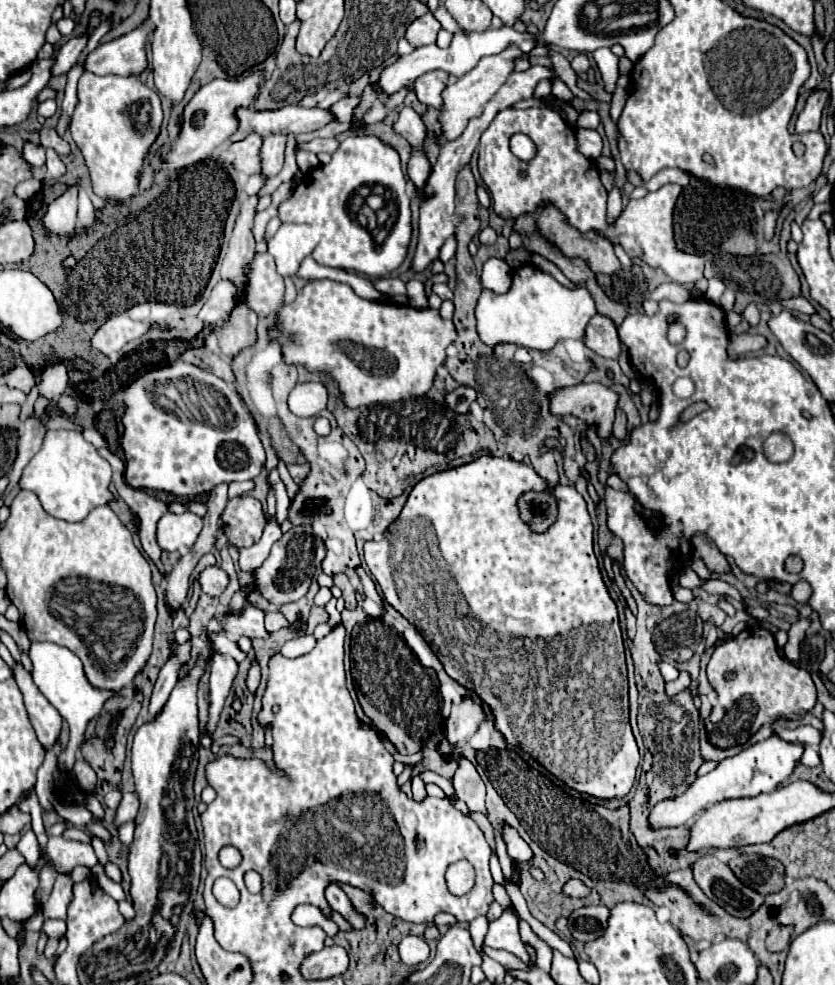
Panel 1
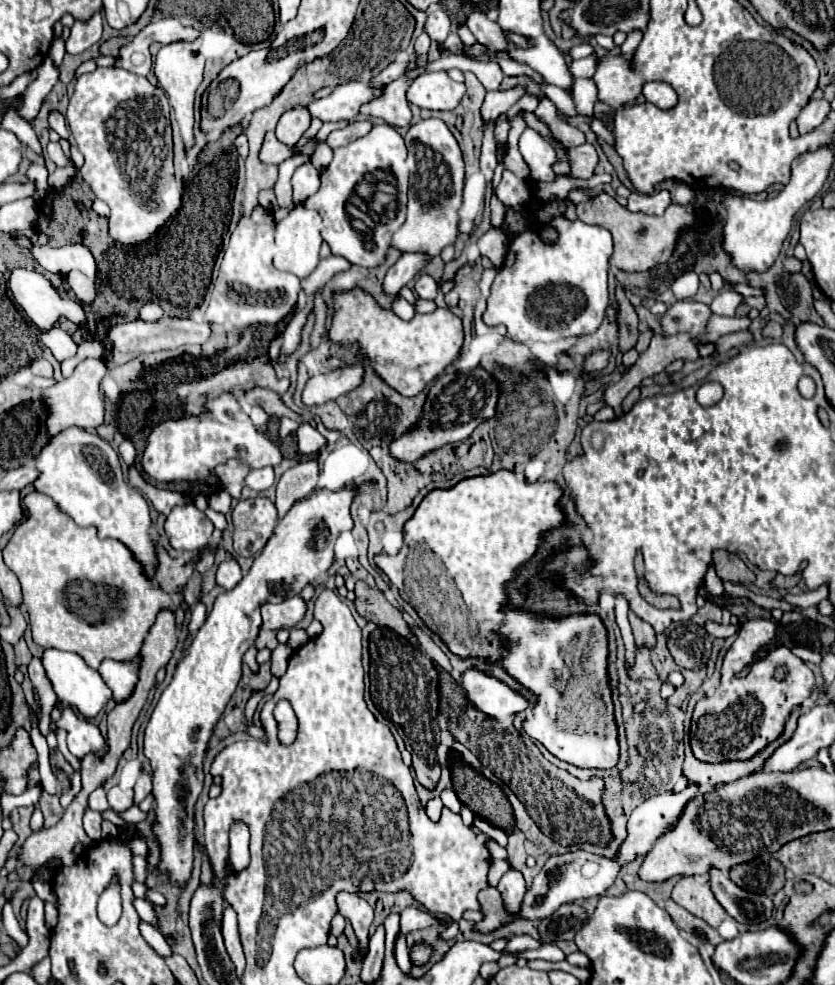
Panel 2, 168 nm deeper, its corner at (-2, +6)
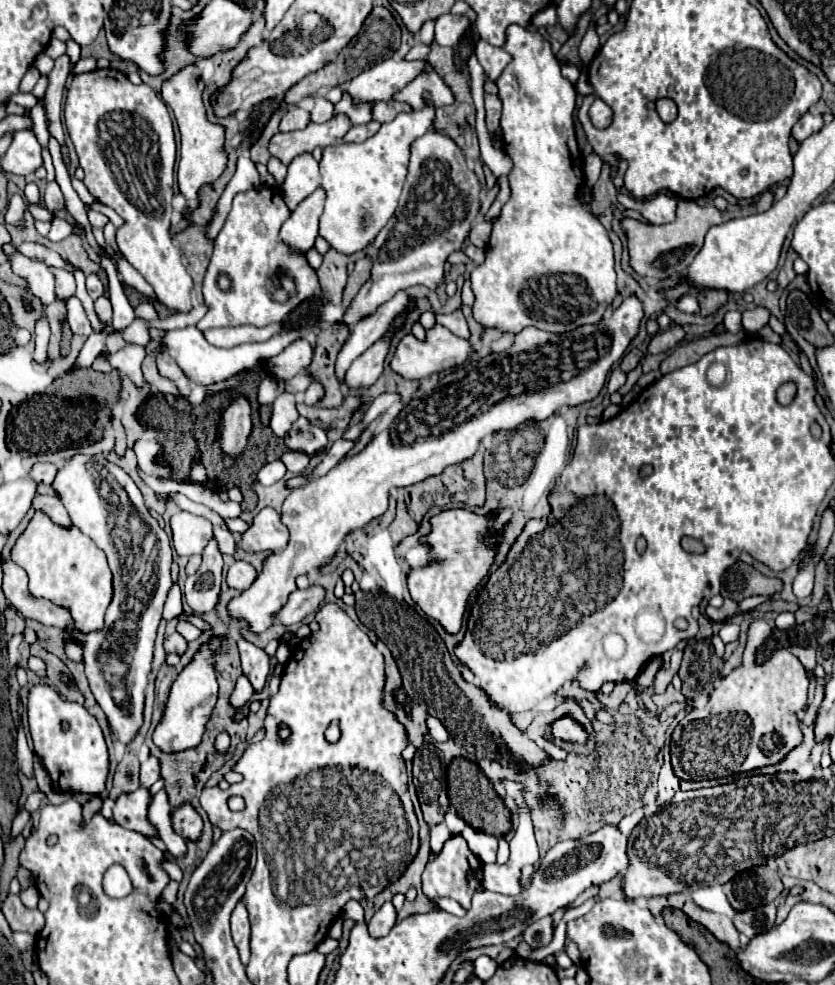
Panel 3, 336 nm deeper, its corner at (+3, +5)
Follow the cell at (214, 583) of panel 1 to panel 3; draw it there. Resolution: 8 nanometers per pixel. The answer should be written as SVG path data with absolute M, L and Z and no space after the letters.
M236 561L236 563L230 565L228 575L226 575L226 581L228 581L230 587L244 591L244 589L248 589L248 587L254 583L256 575L258 575L258 573L256 573L256 569L254 569L250 563Z

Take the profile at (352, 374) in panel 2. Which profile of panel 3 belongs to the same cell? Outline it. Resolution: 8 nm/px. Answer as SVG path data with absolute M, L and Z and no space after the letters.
M408 297L408 303L404 307L404 311L400 311L396 315L396 319L390 323L388 331L372 345L368 347L368 351L364 351L348 369L346 373L346 385L350 389L358 389L358 387L370 387L372 383L376 383L376 379L382 375L384 371L384 359L390 351L390 343L396 331L400 331L408 319L408 313L416 307L414 297Z

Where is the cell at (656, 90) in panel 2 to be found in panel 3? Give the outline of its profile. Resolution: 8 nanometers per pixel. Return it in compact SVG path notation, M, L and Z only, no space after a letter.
M658 99L656 111L664 123L670 123L672 119L676 119L676 103L672 99Z

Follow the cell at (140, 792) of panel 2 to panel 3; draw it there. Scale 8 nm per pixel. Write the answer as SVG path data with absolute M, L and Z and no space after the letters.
M150 755L140 767L140 781L144 787L152 787L158 779L160 779L160 761Z

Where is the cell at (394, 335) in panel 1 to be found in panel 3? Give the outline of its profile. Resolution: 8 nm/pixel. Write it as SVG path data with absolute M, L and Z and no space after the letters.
M436 325L434 329L426 331L426 341L418 341L414 335L404 335L394 351L394 357L390 361L390 367L400 373L404 379L422 379L432 373L440 373L452 367L460 367L472 353L472 347L466 339L456 337L446 327Z

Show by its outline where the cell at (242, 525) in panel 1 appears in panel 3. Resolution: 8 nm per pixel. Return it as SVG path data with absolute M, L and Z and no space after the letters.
M262 509L252 527L242 535L240 547L246 551L280 551L288 545L288 529L274 509Z

